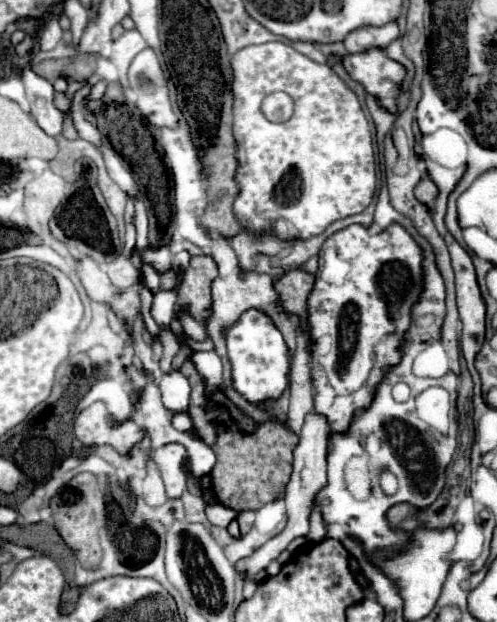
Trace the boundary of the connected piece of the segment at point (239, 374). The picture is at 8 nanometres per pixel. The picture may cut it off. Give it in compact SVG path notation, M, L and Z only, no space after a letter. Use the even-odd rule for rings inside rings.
M247 310L229 330L227 350L233 364L233 384L249 402L257 404L283 394L289 384L289 354L281 332L273 326L269 316L259 310Z

